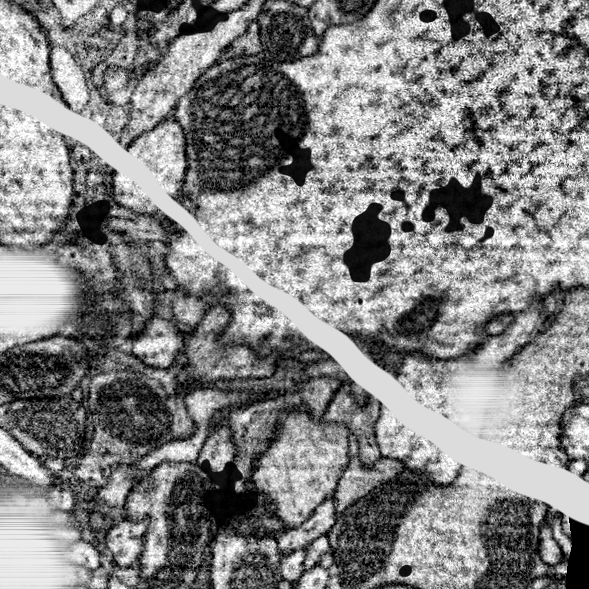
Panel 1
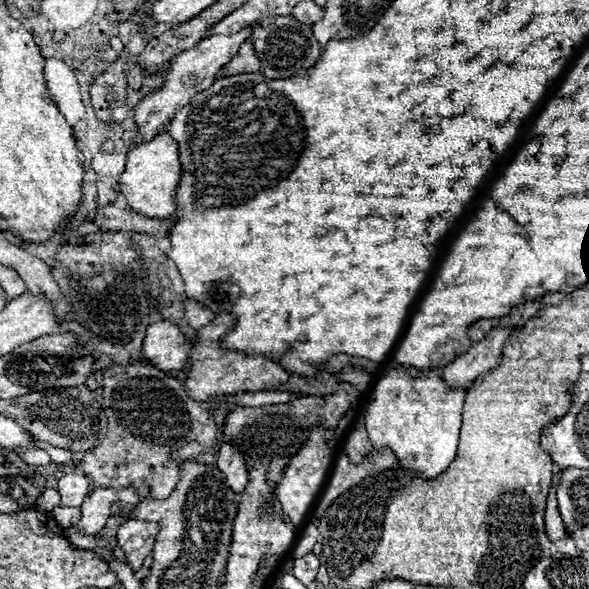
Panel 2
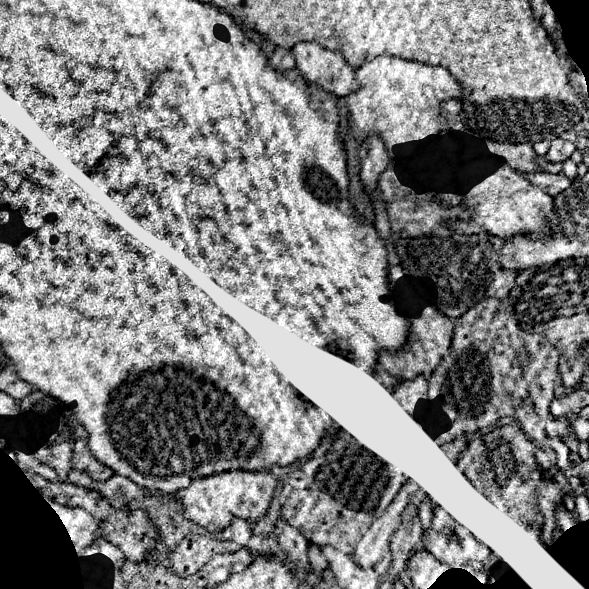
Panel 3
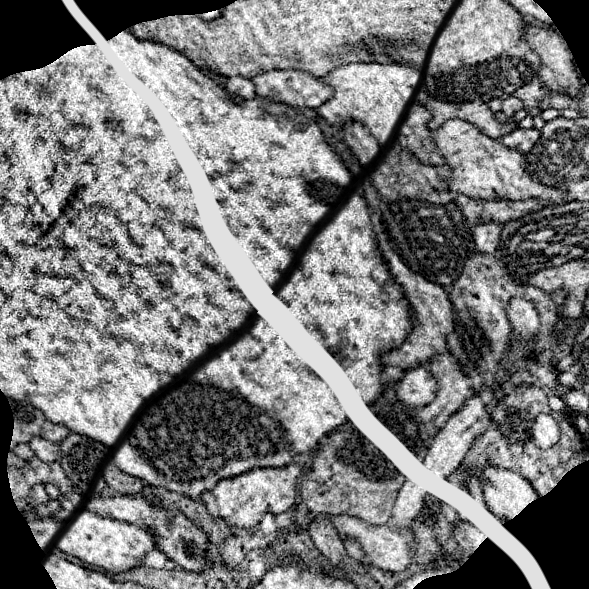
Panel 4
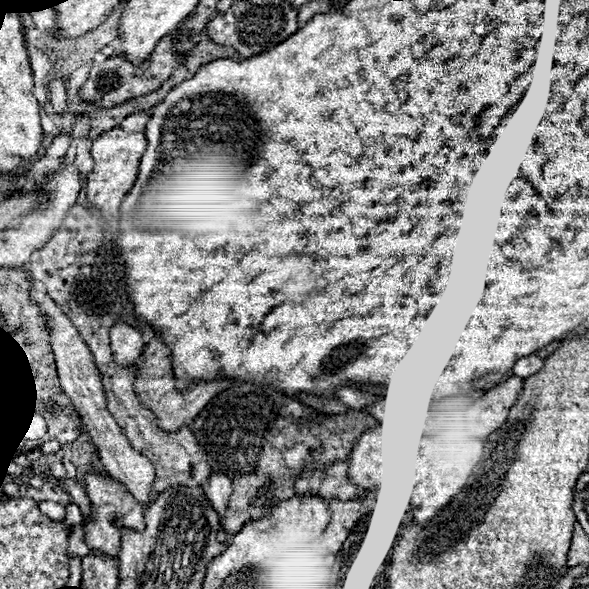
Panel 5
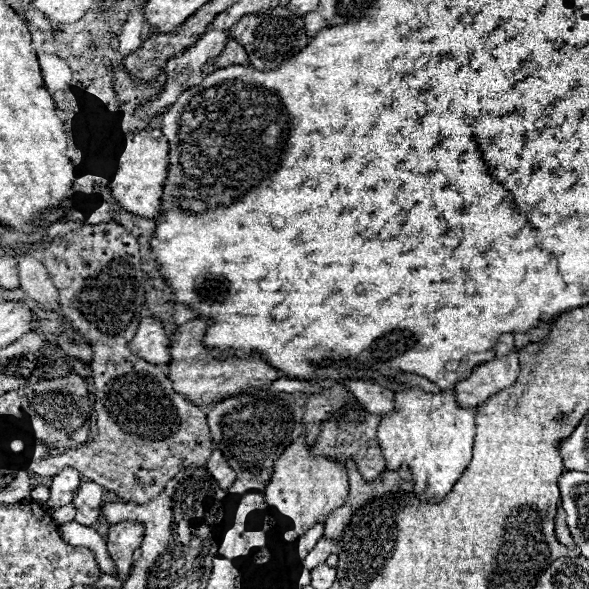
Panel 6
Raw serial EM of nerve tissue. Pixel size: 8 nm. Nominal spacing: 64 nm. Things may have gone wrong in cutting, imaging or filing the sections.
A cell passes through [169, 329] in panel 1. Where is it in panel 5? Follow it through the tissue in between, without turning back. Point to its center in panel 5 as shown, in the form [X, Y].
[127, 343]

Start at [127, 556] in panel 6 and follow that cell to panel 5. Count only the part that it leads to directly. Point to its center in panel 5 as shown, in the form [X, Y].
[100, 576]

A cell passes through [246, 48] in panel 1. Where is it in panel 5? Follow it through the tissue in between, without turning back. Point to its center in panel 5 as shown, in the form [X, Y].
[205, 53]

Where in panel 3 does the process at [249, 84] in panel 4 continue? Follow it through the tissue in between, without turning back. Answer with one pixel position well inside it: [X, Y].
[283, 58]

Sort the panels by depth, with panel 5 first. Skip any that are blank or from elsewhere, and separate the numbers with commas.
5, 4, 3, 6, 2, 1

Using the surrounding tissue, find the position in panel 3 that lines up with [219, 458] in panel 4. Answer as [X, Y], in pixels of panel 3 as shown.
[202, 458]

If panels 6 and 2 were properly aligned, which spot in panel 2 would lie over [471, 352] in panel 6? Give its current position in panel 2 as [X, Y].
[455, 342]

